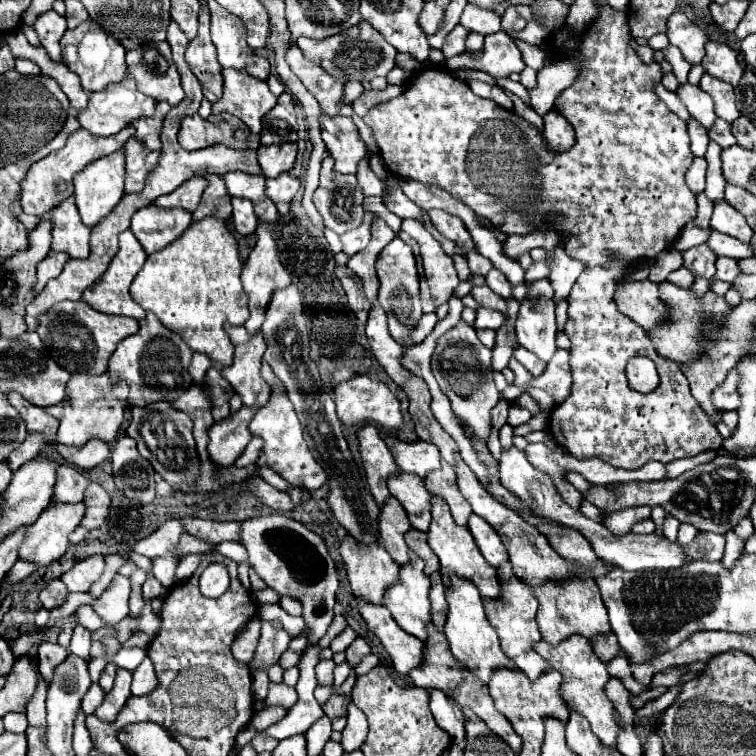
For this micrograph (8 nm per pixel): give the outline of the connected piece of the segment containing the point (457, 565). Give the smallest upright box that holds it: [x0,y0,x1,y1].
[426,496,500,598]

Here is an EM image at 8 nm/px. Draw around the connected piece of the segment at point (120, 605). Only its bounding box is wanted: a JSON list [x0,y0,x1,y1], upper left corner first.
[92,574,131,624]

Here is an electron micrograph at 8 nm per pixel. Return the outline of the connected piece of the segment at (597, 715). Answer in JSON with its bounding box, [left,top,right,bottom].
[534,638,620,748]

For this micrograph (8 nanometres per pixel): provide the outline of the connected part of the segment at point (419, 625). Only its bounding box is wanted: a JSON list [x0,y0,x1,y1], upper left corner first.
[382,554,430,640]

